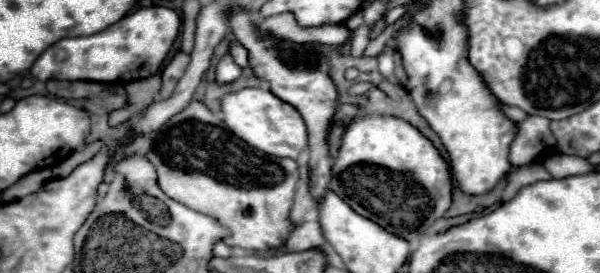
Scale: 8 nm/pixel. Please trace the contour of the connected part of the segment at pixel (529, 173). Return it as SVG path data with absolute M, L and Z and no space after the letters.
M524 166L518 172L510 174L510 182L504 190L504 200L512 198L522 186L532 184L532 182L540 182L540 180L548 180L548 178L552 178L552 176L542 166Z

